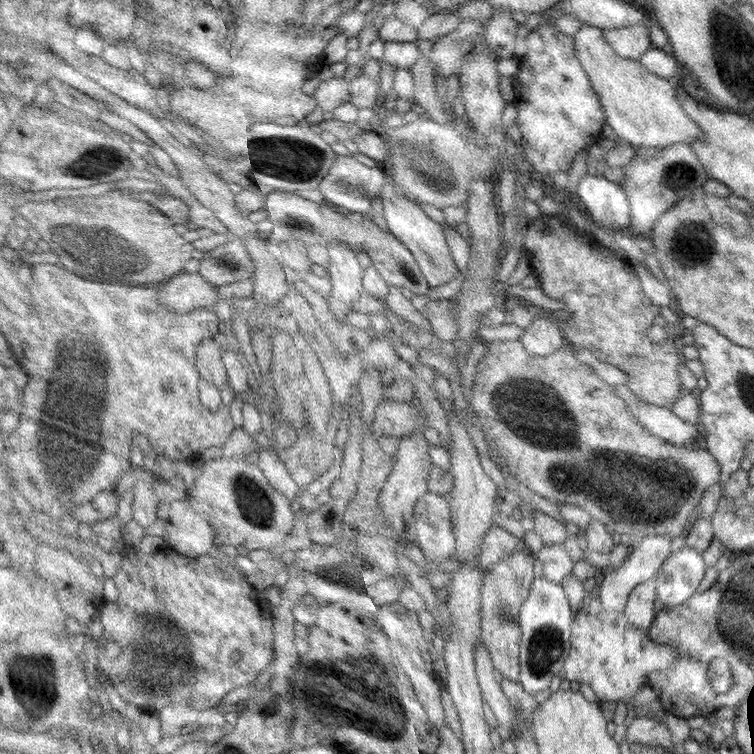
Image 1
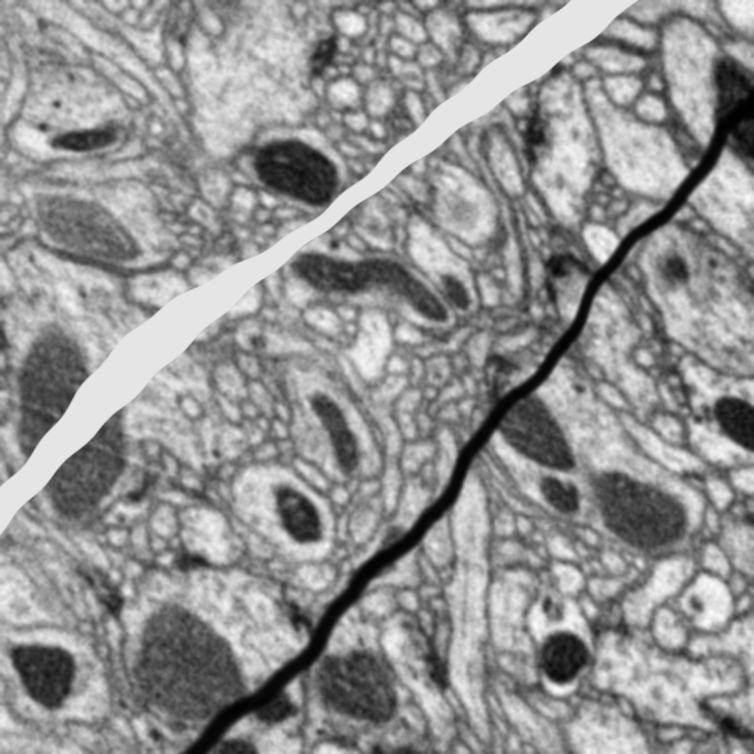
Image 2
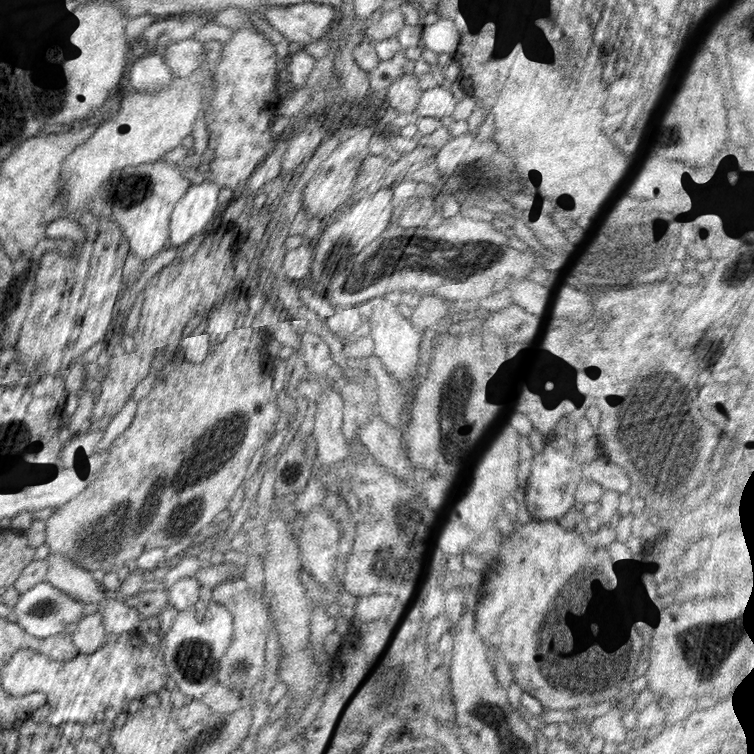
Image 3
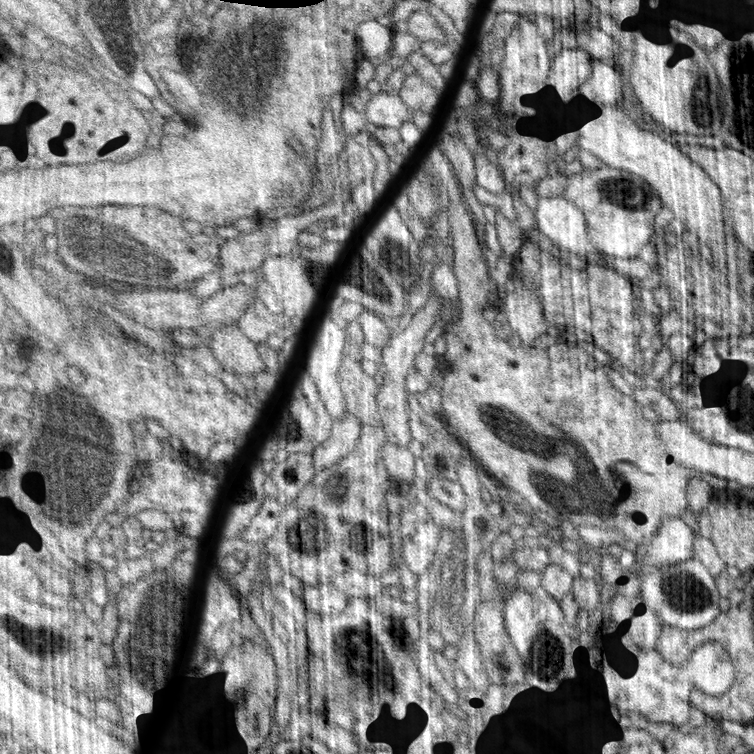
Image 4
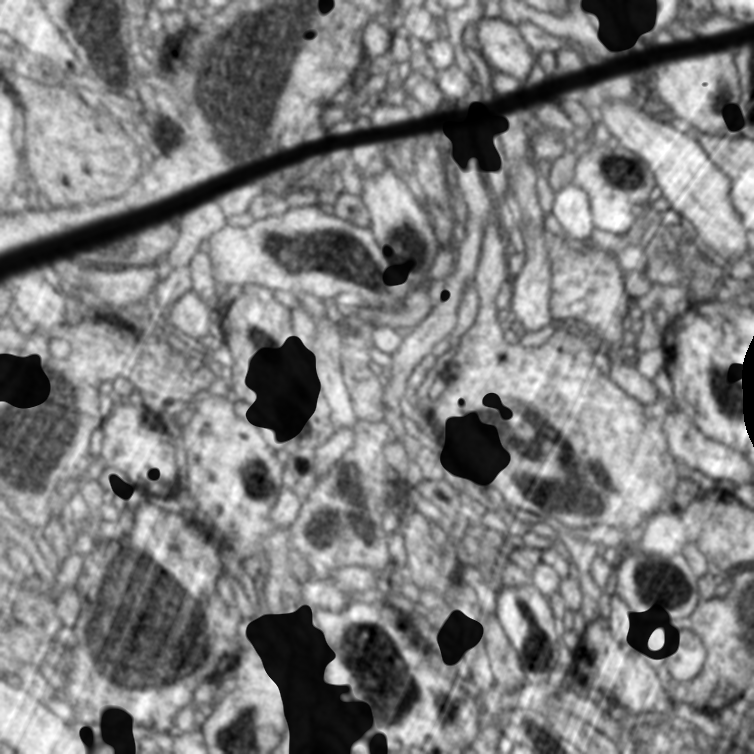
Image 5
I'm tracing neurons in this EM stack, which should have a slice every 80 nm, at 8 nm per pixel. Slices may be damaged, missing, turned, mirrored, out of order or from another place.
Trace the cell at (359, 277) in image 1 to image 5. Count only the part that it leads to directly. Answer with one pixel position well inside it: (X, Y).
(326, 357)

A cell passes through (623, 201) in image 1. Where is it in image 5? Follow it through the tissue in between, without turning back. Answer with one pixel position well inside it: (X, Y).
(573, 207)

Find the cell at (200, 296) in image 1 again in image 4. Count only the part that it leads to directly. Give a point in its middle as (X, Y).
(175, 309)

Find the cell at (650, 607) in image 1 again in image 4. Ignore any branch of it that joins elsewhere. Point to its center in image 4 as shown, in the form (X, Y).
(646, 629)

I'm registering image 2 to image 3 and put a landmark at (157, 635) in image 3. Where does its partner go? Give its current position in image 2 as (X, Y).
(596, 630)

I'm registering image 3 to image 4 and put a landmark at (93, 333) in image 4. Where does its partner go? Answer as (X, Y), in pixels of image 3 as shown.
(636, 336)

